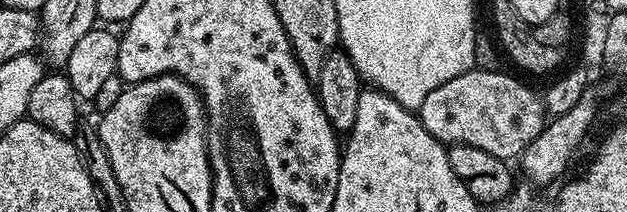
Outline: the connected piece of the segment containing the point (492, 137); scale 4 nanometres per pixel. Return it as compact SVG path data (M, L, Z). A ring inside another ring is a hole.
M474 69L464 71L459 77L451 77L447 85L439 85L439 89L431 89L427 93L427 101L419 109L419 118L422 125L440 143L452 145L462 143L463 145L475 145L487 149L487 153L495 153L495 157L506 161L516 160L539 137L547 122L547 112L542 96L536 95L525 83L516 79L518 76L505 75L504 70L483 71Z

